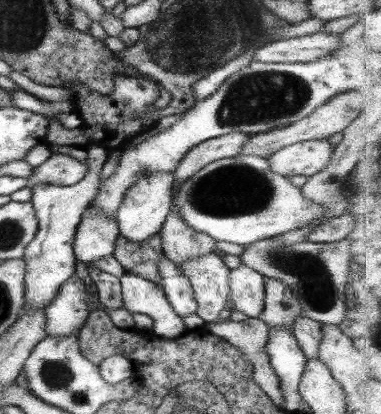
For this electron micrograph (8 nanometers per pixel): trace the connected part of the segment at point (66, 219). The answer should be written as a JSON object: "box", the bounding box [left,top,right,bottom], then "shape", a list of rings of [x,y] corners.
{"box":[21,143,108,314],"shape":[[[91,143],[86,148],[86,174],[72,186],[58,186],[48,183],[34,183],[29,189],[30,202],[37,220],[34,238],[23,250],[22,260],[25,262],[24,302],[21,314],[30,309],[45,308],[59,288],[74,275],[72,241],[75,226],[89,207],[90,201],[98,193],[99,174],[107,159],[108,150]]]}

